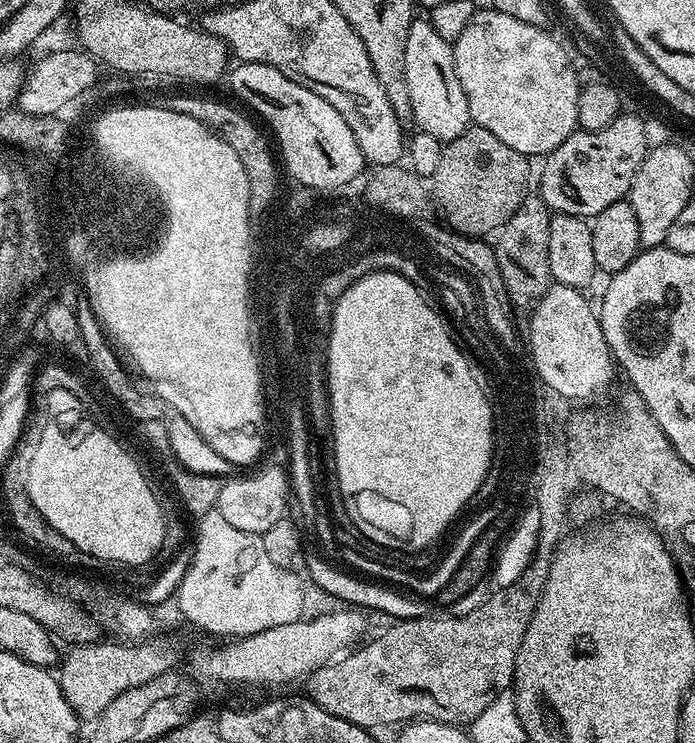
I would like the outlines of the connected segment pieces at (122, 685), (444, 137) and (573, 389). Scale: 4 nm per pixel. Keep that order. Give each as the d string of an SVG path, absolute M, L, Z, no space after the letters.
M159 636L143 642L93 642L71 649L72 653L65 658L64 665L63 660L59 665L58 679L66 702L70 702L81 721L95 721L104 713L106 706L118 698L118 694L126 694L126 690L134 690L134 686L142 686L177 667L175 642L168 636Z
M413 19L406 38L406 87L410 90L412 120L419 131L434 134L442 142L458 138L470 127L466 90L458 82L452 45L434 30L431 19Z
M555 282L551 284L546 294L542 294L542 298L531 309L532 317L528 320L528 344L526 340L526 348L532 351L531 367L540 382L576 402L592 400L595 396L602 395L612 384L612 368L614 369L612 351L609 350L606 338L602 334L597 309L593 301L591 304L584 295L585 293L579 288Z

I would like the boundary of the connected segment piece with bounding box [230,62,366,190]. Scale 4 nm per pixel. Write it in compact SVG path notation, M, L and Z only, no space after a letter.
M262 62L237 63L231 69L230 80L231 76L232 92L241 100L239 103L249 104L255 115L275 125L283 140L288 164L300 186L308 190L313 187L344 190L360 171L365 171L364 155L350 126L346 126L346 118L342 118L326 98L318 98L314 90L286 78L282 70L274 70L274 66Z

